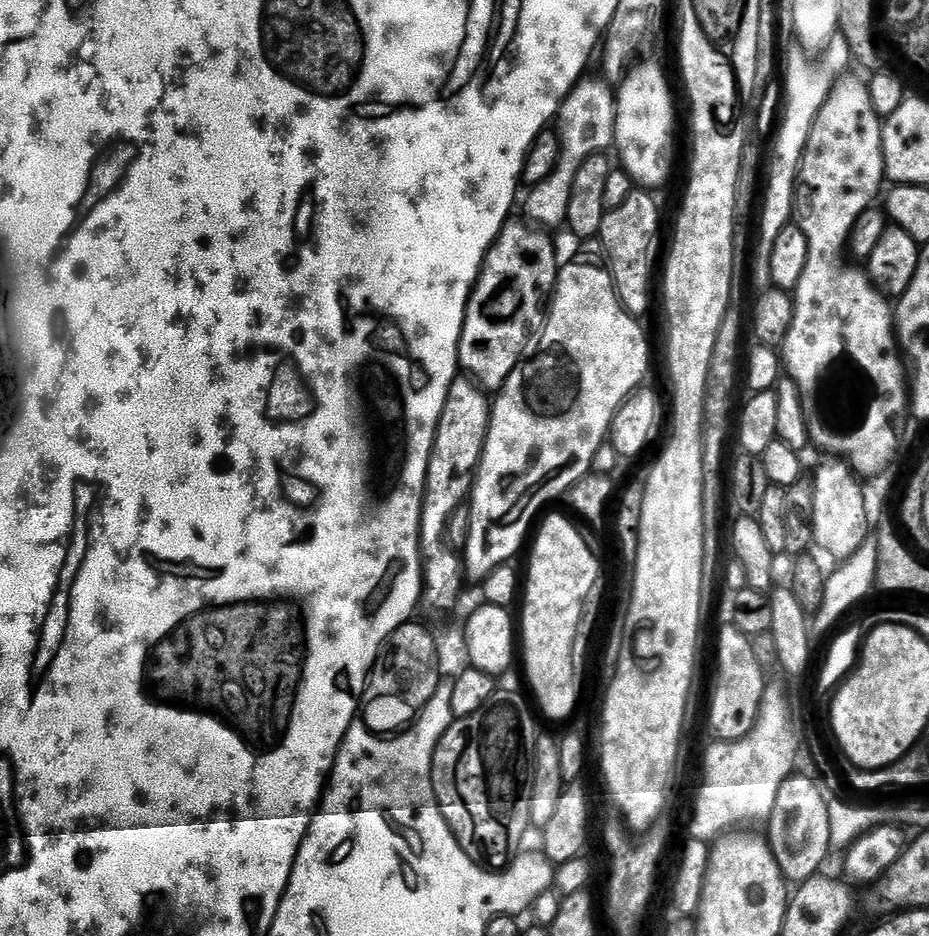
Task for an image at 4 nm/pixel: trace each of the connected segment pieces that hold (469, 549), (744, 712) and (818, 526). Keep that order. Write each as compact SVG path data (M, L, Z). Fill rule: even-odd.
M568 264L565 268L563 265L559 269L556 277L556 291L551 297L550 307L546 312L542 336L543 339L560 340L560 349L557 352L540 352L537 356L535 354L529 355L514 369L510 378L506 378L506 382L500 391L495 393L494 399L491 401L492 417L488 427L488 437L470 497L472 521L468 531L468 542L462 549L462 563L471 579L473 576L476 582L483 581L484 577L490 575L499 564L509 563L513 559L511 556L523 546L524 539L526 539L525 544L529 539L528 527L531 526L532 519L536 515L538 515L537 517L541 515L540 507L547 500L556 500L559 496L561 499L574 486L574 482L578 482L592 472L594 454L598 454L600 447L609 439L612 423L618 414L618 410L623 406L624 401L645 383L644 375L648 372L648 336L640 324L643 323L637 317L630 315L622 306L620 296L616 293L616 284L612 281L612 273L607 267L601 266L599 268L596 264Z
M735 626L727 627L721 630L720 645L716 648L720 677L716 680L716 689L712 692L712 709L708 712L708 724L717 741L740 740L750 734L759 717L766 685L766 673L762 666L758 666L758 658L754 658L751 639L742 635Z
M828 458L828 461L817 470L816 480L813 479L810 485L813 488L815 547L837 556L837 561L844 561L870 538L861 477L852 465L843 459Z

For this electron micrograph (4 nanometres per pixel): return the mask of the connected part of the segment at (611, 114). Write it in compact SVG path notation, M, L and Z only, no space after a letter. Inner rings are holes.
M580 79L560 107L558 131L563 148L554 174L546 182L531 185L527 189L528 197L522 200L522 208L524 204L524 212L529 216L525 217L544 230L553 230L559 224L561 227L567 221L570 193L574 191L574 178L582 170L582 164L591 156L607 153L607 148L611 149L616 142L616 92L608 89L603 79L588 79Z

